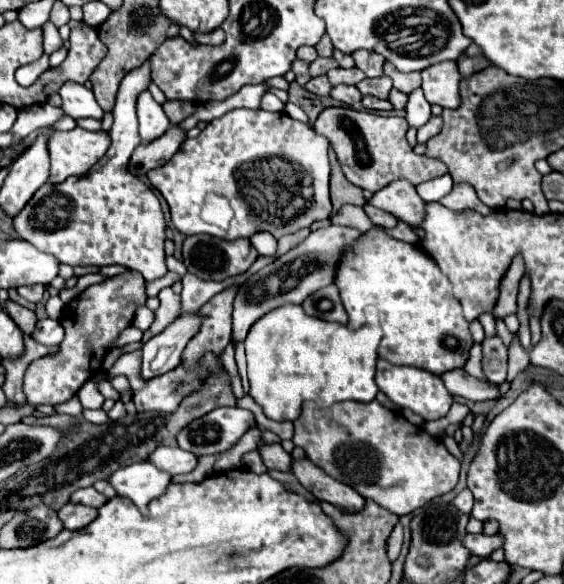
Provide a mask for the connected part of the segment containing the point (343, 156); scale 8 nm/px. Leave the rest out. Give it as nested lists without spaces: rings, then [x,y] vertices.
[[[331,106],[317,116],[313,130],[329,140],[345,178],[369,192],[377,192],[399,178],[405,178],[413,186],[417,186],[447,172],[445,164],[441,164],[439,160],[431,160],[429,156],[413,152],[413,148],[405,140],[407,120],[403,116],[379,116],[367,110]]]

